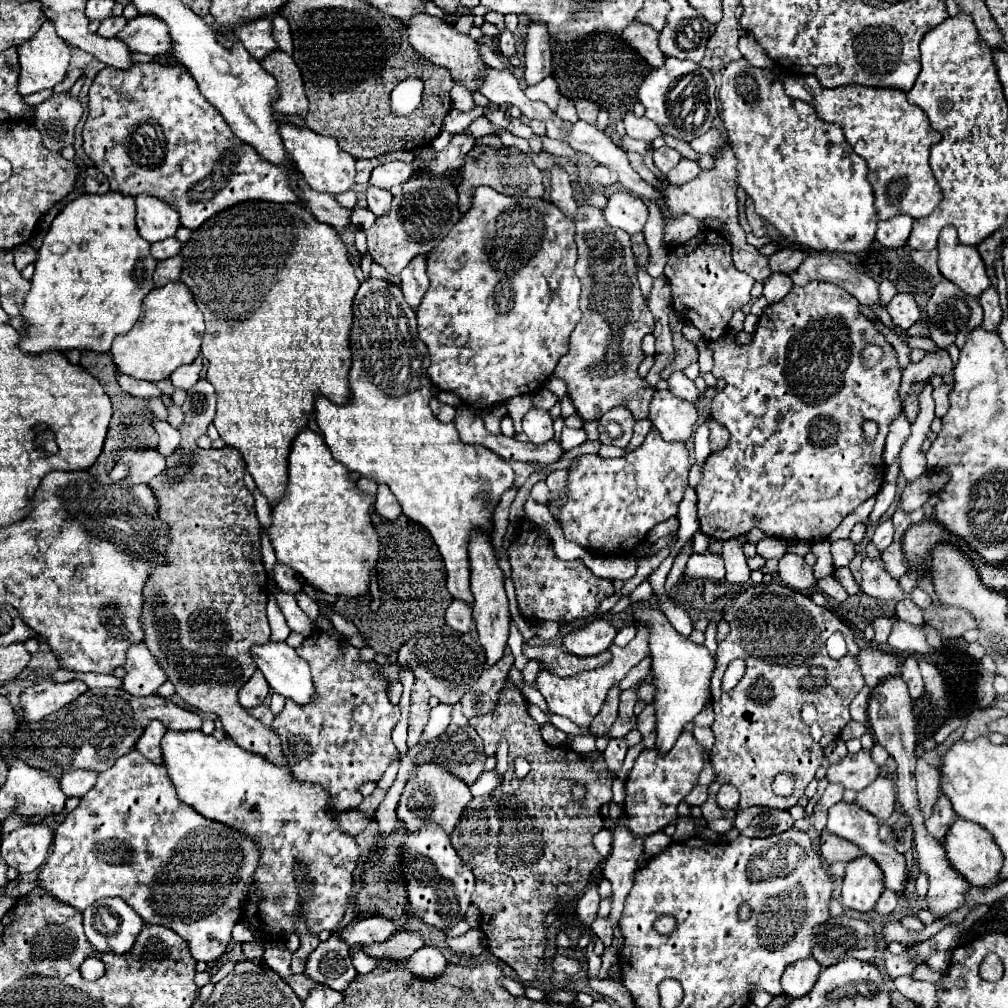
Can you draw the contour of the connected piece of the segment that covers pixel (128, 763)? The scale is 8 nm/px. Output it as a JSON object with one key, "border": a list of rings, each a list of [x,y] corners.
{"border":[[[138,750],[128,752],[108,772],[98,774],[96,786],[82,796],[78,808],[56,826],[54,852],[42,866],[38,888],[52,892],[64,904],[86,910],[100,898],[118,896],[130,904],[146,924],[162,924],[178,932],[190,946],[196,960],[218,960],[228,942],[230,932],[240,918],[240,900],[252,882],[252,872],[260,860],[260,848],[244,834],[206,820],[192,806],[178,800],[176,788],[166,768],[152,764]]]}

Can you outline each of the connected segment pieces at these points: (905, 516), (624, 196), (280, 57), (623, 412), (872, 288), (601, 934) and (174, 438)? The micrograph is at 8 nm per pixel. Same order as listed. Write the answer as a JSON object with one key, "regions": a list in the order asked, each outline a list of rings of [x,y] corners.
{"regions":[[[[896,508],[894,516],[892,516],[892,522],[894,522],[894,540],[902,540],[904,532],[910,528],[912,520],[910,520],[910,512],[902,510],[902,508]]],[[[612,192],[606,196],[608,206],[604,208],[604,218],[610,226],[622,228],[628,234],[636,234],[644,228],[648,220],[646,202],[628,192]]],[[[276,50],[270,56],[266,56],[264,62],[260,64],[278,82],[282,98],[274,104],[276,112],[288,114],[288,116],[306,116],[308,98],[304,94],[304,82],[294,58],[286,52]]],[[[616,406],[600,418],[600,424],[598,424],[600,442],[624,448],[632,438],[632,426],[634,426],[634,418],[628,412],[628,408]]],[[[814,252],[798,266],[798,270],[790,272],[788,276],[792,278],[792,282],[796,286],[804,286],[812,280],[822,280],[822,282],[830,282],[830,284],[844,288],[860,304],[864,304],[868,308],[882,306],[878,284],[874,282],[874,278],[856,270],[848,260],[844,260],[836,254],[828,256],[828,254]]],[[[596,918],[592,922],[592,932],[602,940],[604,950],[610,948],[610,944],[612,944],[612,926],[608,924],[608,918]]],[[[154,418],[154,428],[160,434],[160,446],[158,452],[162,456],[170,456],[174,454],[174,450],[180,448],[180,432],[176,432],[168,422]]]]}

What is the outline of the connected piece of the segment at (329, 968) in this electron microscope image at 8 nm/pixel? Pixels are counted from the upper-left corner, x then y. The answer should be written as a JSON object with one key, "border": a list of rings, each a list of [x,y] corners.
{"border":[[[340,930],[332,932],[330,940],[320,942],[318,948],[308,956],[304,976],[324,984],[332,990],[342,992],[358,974],[350,962],[350,946],[338,936]]]}

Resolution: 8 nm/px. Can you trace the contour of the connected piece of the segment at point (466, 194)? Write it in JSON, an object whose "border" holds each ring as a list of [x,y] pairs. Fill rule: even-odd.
{"border":[[[476,144],[476,148],[472,148],[472,152],[468,154],[466,164],[462,166],[462,182],[458,186],[458,196],[460,196],[460,210],[468,212],[472,206],[472,196],[474,190],[478,186],[490,186],[502,194],[508,196],[534,196],[534,198],[542,198],[544,194],[544,186],[542,186],[542,172],[538,168],[534,168],[530,158],[518,158],[518,152],[512,154],[512,150],[506,148],[504,150],[494,150],[486,144]],[[508,166],[520,166],[520,168],[508,168]],[[524,166],[524,168],[522,168]]]}

